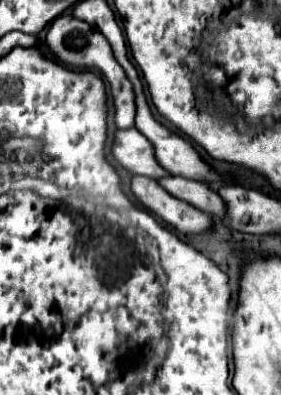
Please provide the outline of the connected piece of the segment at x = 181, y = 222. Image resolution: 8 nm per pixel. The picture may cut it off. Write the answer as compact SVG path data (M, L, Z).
M131 176L131 192L135 198L153 214L157 214L163 222L171 224L183 234L189 232L203 232L211 228L209 214L197 210L195 206L189 206L187 202L181 202L179 198L167 194L155 180L145 176Z

